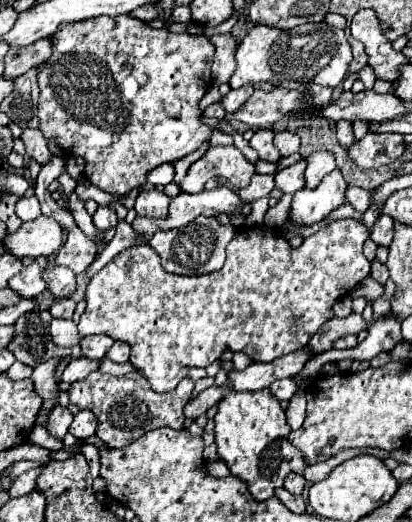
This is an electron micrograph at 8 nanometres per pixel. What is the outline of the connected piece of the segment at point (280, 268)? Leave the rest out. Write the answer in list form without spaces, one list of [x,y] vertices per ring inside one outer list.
[[[338,219],[338,221],[330,221],[326,227],[322,227],[318,233],[306,237],[302,241],[302,245],[298,249],[290,247],[288,239],[274,231],[274,229],[268,229],[268,227],[242,227],[236,231],[234,239],[228,243],[228,249],[226,249],[226,263],[220,271],[214,271],[214,273],[208,273],[208,275],[196,275],[196,277],[180,277],[180,275],[172,275],[172,273],[166,273],[160,265],[160,257],[158,253],[154,253],[154,249],[150,249],[146,243],[144,245],[134,245],[134,247],[128,247],[124,251],[120,251],[98,275],[92,277],[92,281],[88,283],[88,289],[86,289],[86,311],[78,323],[78,331],[80,335],[96,335],[96,333],[104,333],[108,337],[112,337],[114,341],[124,341],[130,345],[130,363],[150,381],[152,389],[158,391],[158,393],[164,393],[164,391],[172,391],[186,375],[188,375],[188,369],[192,367],[208,367],[212,361],[220,359],[222,353],[226,349],[230,351],[244,351],[252,361],[262,361],[262,363],[270,363],[282,355],[288,355],[288,353],[294,353],[298,349],[302,349],[308,344],[312,335],[326,323],[330,321],[335,314],[333,311],[334,303],[346,295],[350,295],[350,291],[362,281],[368,277],[370,273],[370,261],[364,257],[362,253],[362,247],[364,247],[364,241],[370,237],[370,231],[360,223],[360,221],[354,221],[354,219]]]

